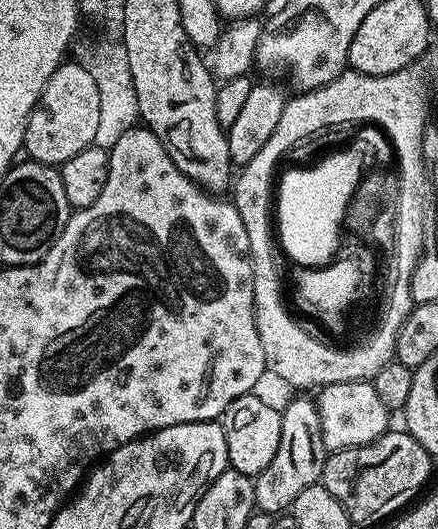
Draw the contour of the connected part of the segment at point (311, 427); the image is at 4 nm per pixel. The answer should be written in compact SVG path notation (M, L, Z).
M314 398L293 400L281 411L281 439L277 441L277 453L273 453L273 461L269 461L269 465L265 465L265 469L261 469L261 473L254 476L256 508L272 513L286 512L297 497L297 493L301 493L301 489L314 487L322 480L324 458L325 448L321 437L319 408L316 400Z

